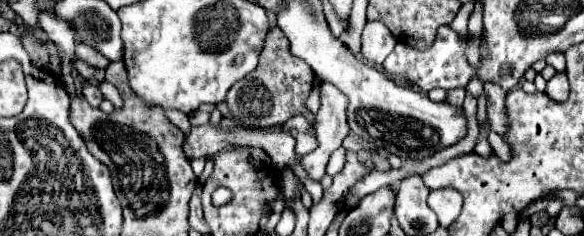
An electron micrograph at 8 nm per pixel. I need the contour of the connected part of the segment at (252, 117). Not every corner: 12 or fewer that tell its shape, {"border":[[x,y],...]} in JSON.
{"border":[[267,34],[259,66],[227,94],[245,128],[283,126],[303,108],[315,74]]}

